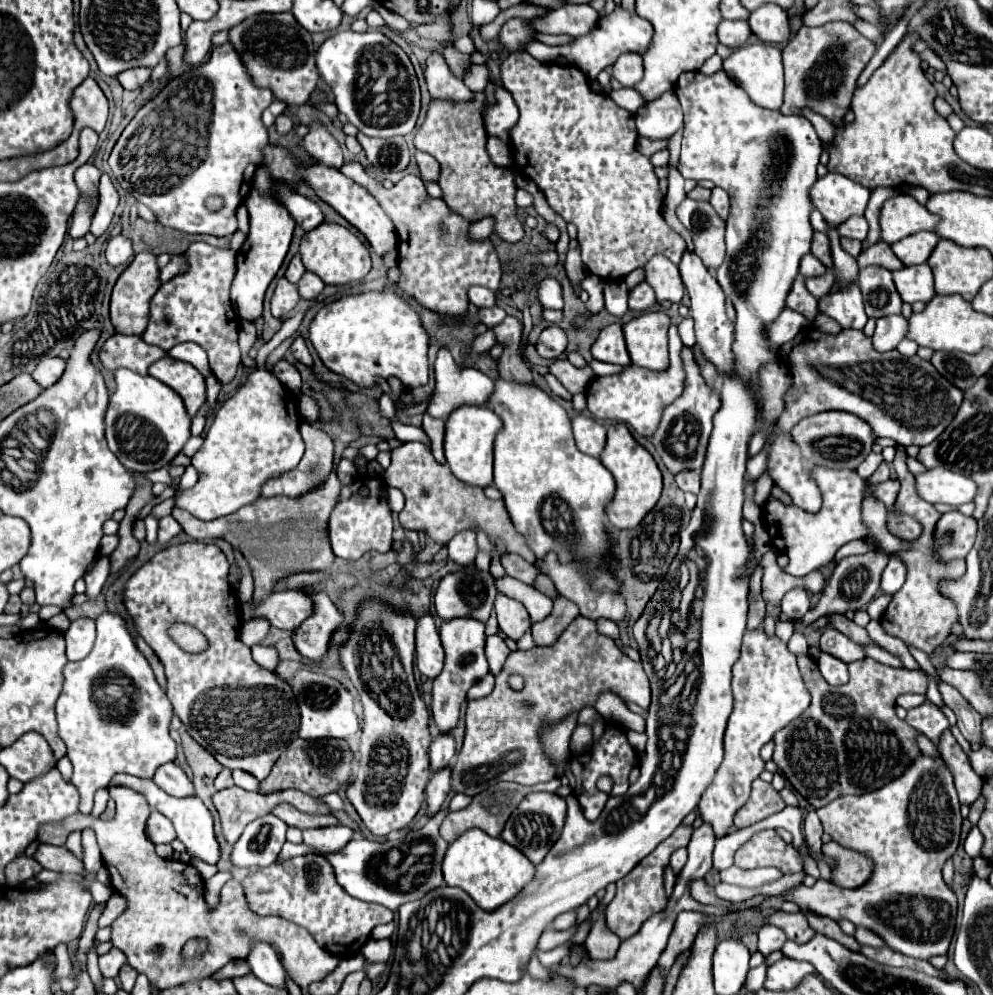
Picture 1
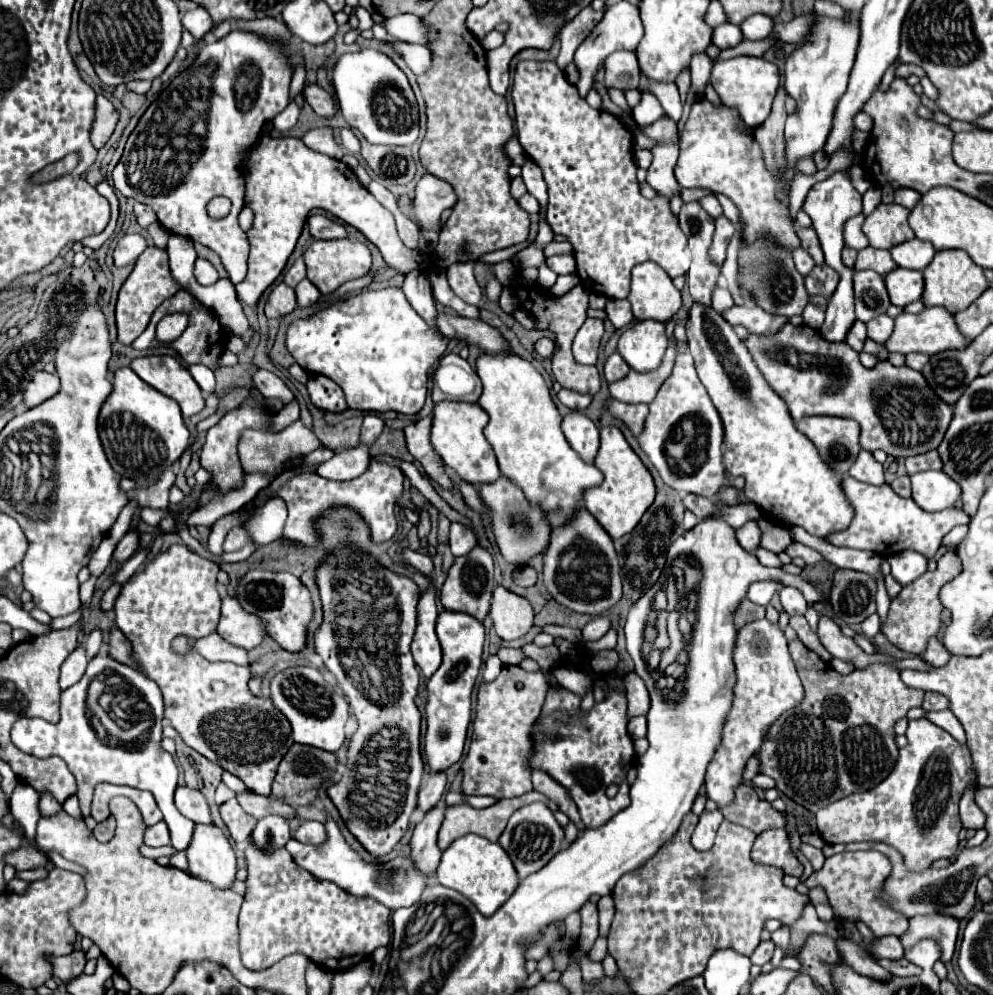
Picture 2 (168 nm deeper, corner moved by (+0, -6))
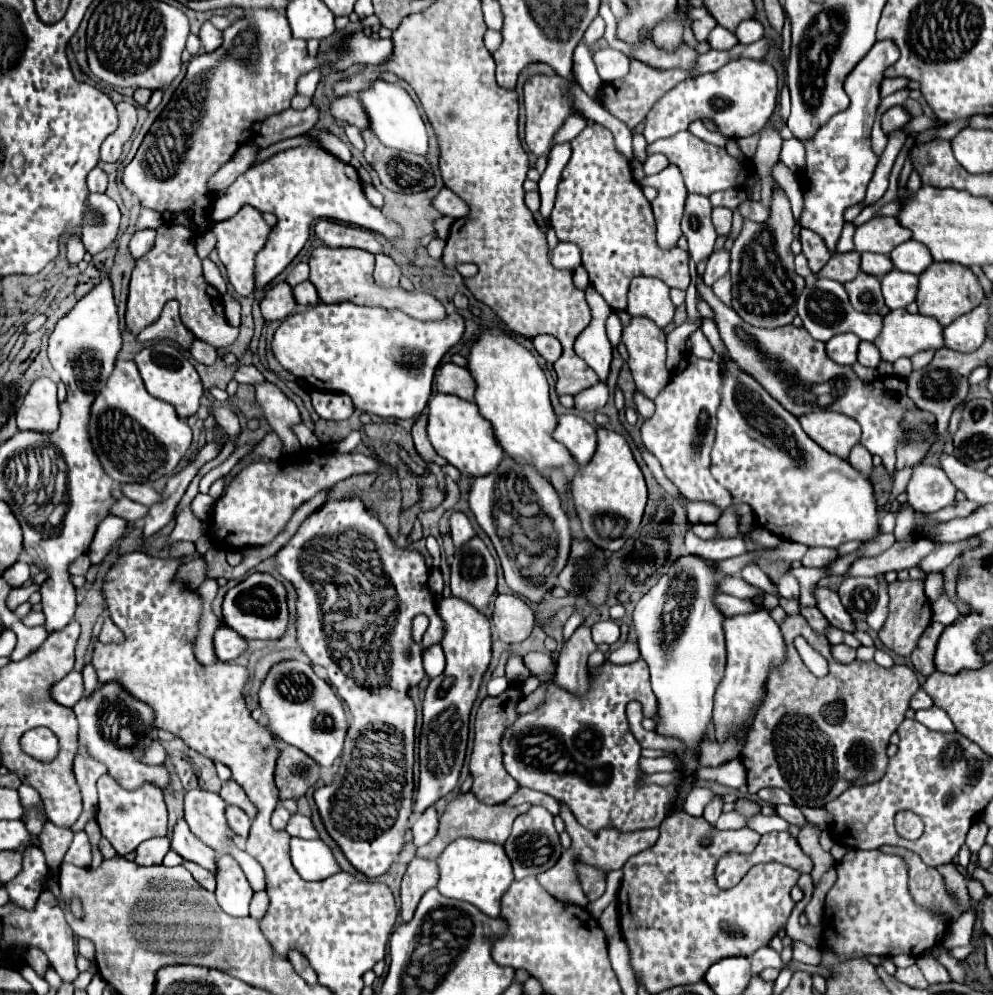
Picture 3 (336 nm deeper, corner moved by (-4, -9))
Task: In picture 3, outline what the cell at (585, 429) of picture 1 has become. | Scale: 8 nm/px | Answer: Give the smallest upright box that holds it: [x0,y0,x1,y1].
[552,414,596,468]

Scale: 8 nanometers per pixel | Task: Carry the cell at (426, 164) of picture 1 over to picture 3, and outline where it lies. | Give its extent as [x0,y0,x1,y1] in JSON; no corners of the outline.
[434,188,468,218]

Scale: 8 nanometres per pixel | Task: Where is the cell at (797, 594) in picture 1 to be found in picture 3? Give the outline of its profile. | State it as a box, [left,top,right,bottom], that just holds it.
[778,570,800,598]

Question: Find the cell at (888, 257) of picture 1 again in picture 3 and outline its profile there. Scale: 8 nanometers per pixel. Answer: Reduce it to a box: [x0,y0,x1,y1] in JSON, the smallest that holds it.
[862,252,894,276]

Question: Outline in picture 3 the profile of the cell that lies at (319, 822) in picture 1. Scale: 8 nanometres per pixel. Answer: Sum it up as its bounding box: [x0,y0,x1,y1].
[220,780,256,818]

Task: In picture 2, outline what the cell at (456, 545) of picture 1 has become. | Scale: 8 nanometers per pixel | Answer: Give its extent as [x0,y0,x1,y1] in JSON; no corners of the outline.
[450,523,478,557]

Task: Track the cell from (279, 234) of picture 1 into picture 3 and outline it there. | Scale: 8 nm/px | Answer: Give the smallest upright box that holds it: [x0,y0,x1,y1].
[210,146,400,288]

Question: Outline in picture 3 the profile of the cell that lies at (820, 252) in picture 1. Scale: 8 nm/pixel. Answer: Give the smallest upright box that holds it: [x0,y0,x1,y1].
[800,228,832,274]

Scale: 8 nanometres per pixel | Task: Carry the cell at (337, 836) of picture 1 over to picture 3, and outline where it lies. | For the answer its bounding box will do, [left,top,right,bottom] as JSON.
[286,814,318,838]

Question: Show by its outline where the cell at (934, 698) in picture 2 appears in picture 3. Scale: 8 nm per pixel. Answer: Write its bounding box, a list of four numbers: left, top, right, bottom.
[910,688,932,710]

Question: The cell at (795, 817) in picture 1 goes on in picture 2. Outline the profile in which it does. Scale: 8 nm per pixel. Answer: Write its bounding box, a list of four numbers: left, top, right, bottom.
[804,851,906,937]

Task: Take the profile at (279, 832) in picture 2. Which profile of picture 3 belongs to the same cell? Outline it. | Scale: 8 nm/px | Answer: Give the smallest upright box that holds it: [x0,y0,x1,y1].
[272,804,290,830]

